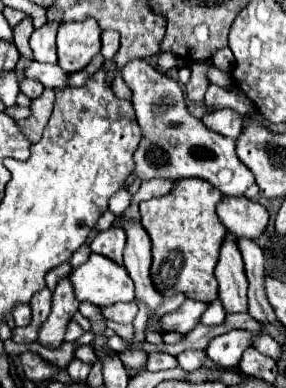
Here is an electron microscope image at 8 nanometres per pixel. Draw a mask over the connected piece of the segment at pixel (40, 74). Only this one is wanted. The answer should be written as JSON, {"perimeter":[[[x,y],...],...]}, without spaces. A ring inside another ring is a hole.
{"perimeter":[[[31,62],[31,66],[25,70],[25,76],[35,78],[43,86],[49,86],[49,88],[65,88],[67,78],[69,78],[69,74],[61,70],[61,66],[49,66],[49,64],[39,64],[39,62]]]}

